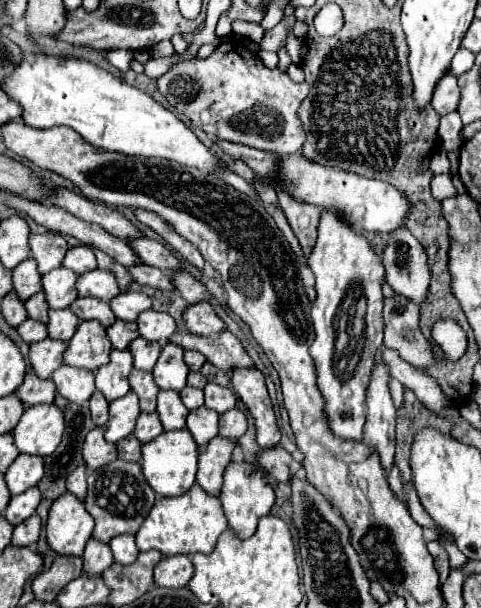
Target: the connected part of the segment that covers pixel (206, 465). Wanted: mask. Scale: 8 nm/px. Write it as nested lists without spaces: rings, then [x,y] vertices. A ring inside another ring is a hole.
[[[216,435],[206,449],[200,453],[200,463],[198,463],[198,475],[196,481],[200,487],[212,495],[220,493],[222,487],[222,475],[232,461],[232,451],[236,449],[236,441],[226,439]]]

